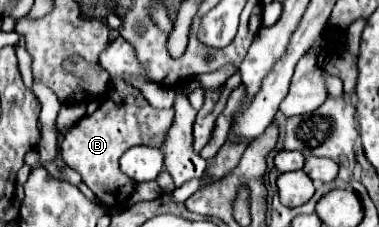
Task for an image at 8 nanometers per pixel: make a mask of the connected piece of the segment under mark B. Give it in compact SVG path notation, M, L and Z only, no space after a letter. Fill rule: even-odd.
M114 80L104 94L102 104L90 116L80 118L66 134L60 144L66 166L74 168L84 184L96 194L98 202L108 204L112 210L122 210L134 192L134 182L120 170L120 156L138 144L162 146L172 126L174 110L160 110L140 94L140 90L128 86L124 80Z

